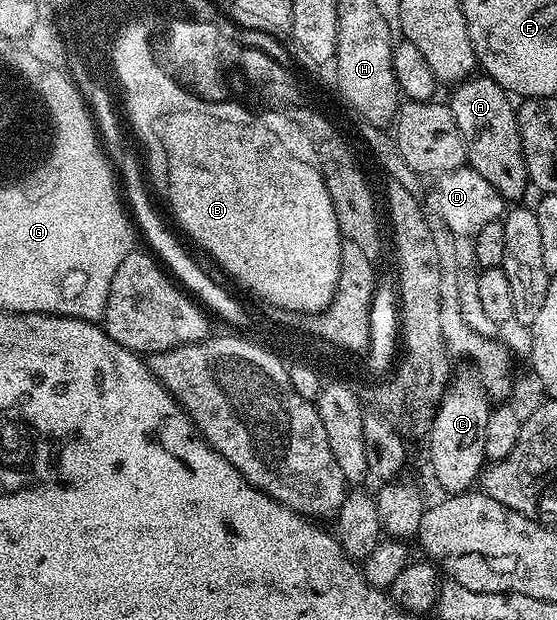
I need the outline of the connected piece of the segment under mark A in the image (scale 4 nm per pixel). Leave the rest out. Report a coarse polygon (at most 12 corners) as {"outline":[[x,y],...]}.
{"outline":[[484,73],[447,106],[468,166],[506,201],[531,184],[517,107]]}

